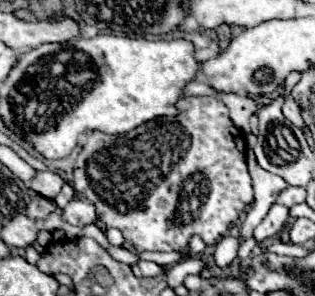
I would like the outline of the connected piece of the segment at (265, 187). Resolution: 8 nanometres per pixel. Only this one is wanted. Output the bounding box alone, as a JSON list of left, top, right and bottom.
[240,133,288,241]

